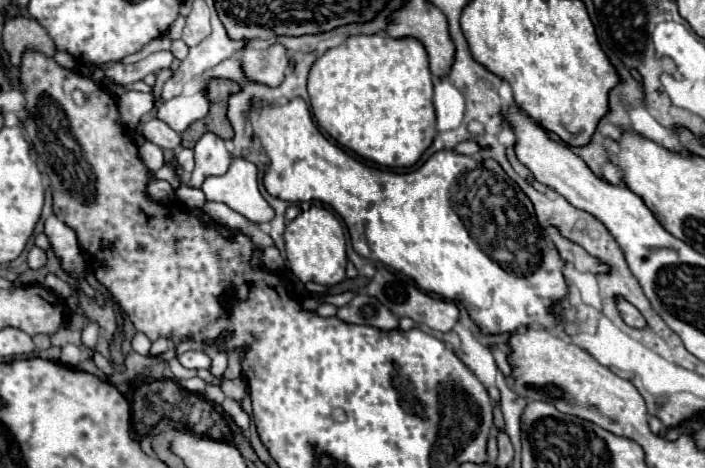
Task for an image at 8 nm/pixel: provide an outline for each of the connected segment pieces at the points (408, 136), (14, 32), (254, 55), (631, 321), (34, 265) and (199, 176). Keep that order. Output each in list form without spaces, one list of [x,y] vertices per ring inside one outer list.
[[[353,35],[339,47],[319,57],[309,73],[311,109],[321,129],[325,129],[339,145],[355,151],[383,167],[411,167],[433,143],[437,133],[433,109],[433,75],[425,47],[413,39],[391,39],[383,35]]]
[[[17,17],[9,19],[3,29],[3,47],[9,53],[9,59],[13,67],[19,67],[21,57],[25,51],[37,51],[47,57],[53,57],[57,49],[53,49],[53,41],[49,41],[49,35],[41,25],[37,25],[33,19]]]
[[[279,43],[261,51],[245,47],[239,53],[239,61],[241,61],[245,81],[261,83],[267,87],[279,87],[285,77],[285,69],[289,65],[287,49]]]
[[[617,297],[617,311],[619,311],[621,319],[623,319],[629,327],[633,327],[633,329],[645,329],[645,327],[647,327],[645,317],[643,317],[629,301],[625,301],[623,297]]]
[[[33,247],[33,249],[29,251],[27,261],[29,261],[29,267],[31,267],[31,269],[41,269],[41,267],[47,263],[47,255],[45,255],[45,251],[43,251],[41,247]]]
[[[205,133],[197,141],[193,151],[195,151],[195,171],[187,181],[187,187],[193,189],[199,189],[209,175],[225,173],[233,159],[233,155],[225,147],[225,141],[215,133]]]

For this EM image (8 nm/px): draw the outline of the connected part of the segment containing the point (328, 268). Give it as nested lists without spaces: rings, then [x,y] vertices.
[[[311,205],[301,211],[285,229],[285,253],[291,271],[303,281],[315,281],[319,285],[337,285],[345,279],[347,255],[345,255],[345,233],[339,219],[325,207]]]

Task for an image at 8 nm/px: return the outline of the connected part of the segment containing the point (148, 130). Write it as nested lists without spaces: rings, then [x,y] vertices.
[[[143,119],[139,123],[141,133],[147,141],[163,147],[163,149],[177,149],[181,147],[181,137],[179,133],[173,133],[169,125],[165,125],[161,119]]]

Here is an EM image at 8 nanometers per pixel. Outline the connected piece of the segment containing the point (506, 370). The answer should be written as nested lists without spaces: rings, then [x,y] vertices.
[[[495,347],[495,349],[493,349],[493,357],[495,357],[499,369],[503,371],[503,375],[511,381],[511,371],[513,371],[513,367],[511,367],[511,363],[509,363],[509,355],[507,355],[507,351]]]

